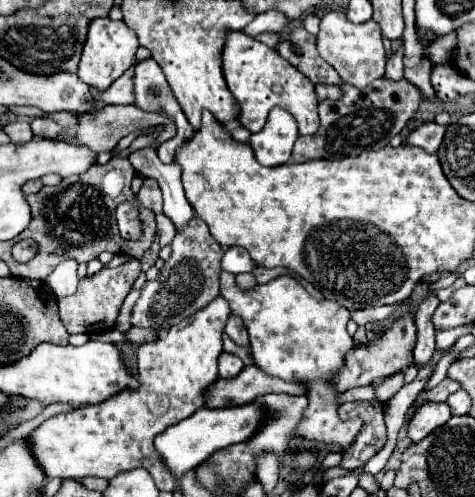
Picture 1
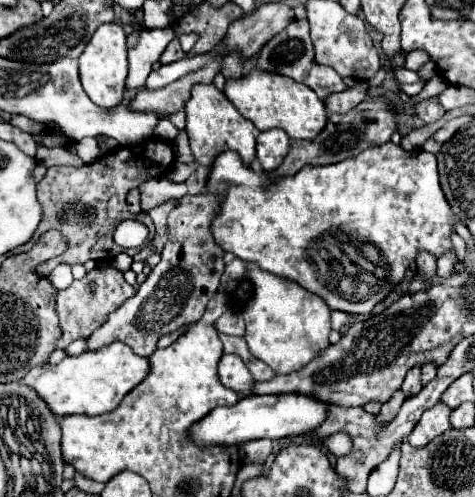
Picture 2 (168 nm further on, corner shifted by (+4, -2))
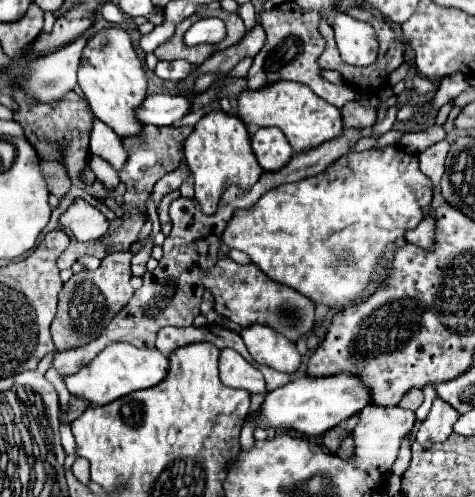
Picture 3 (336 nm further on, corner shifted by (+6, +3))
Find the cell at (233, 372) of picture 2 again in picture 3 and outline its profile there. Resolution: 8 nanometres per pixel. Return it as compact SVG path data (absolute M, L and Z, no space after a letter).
M221 350L219 358L219 378L225 386L243 388L251 394L265 394L265 380L263 374L249 364L239 352L235 350Z

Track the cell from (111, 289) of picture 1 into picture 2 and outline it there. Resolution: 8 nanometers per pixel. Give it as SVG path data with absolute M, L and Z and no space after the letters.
M95 267L83 279L73 281L67 289L59 291L57 295L57 313L61 325L61 339L55 343L57 349L65 349L75 339L89 337L95 329L99 329L107 315L119 309L129 297L135 295L135 289L123 279L123 273L115 267Z

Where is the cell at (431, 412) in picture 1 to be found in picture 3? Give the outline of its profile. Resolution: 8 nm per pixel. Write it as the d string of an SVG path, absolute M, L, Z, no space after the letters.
M435 398L431 412L427 414L427 418L421 422L419 432L415 436L415 440L423 446L429 448L437 442L443 442L449 438L449 434L453 432L453 424L459 418L457 410L449 404L445 404L445 400Z

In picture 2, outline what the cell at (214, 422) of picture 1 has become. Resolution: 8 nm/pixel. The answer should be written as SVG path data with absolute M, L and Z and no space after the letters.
M289 393L289 395L251 395L241 399L231 407L217 407L205 419L191 427L191 437L195 445L239 445L251 439L285 439L299 437L315 431L327 419L329 405L307 395Z

